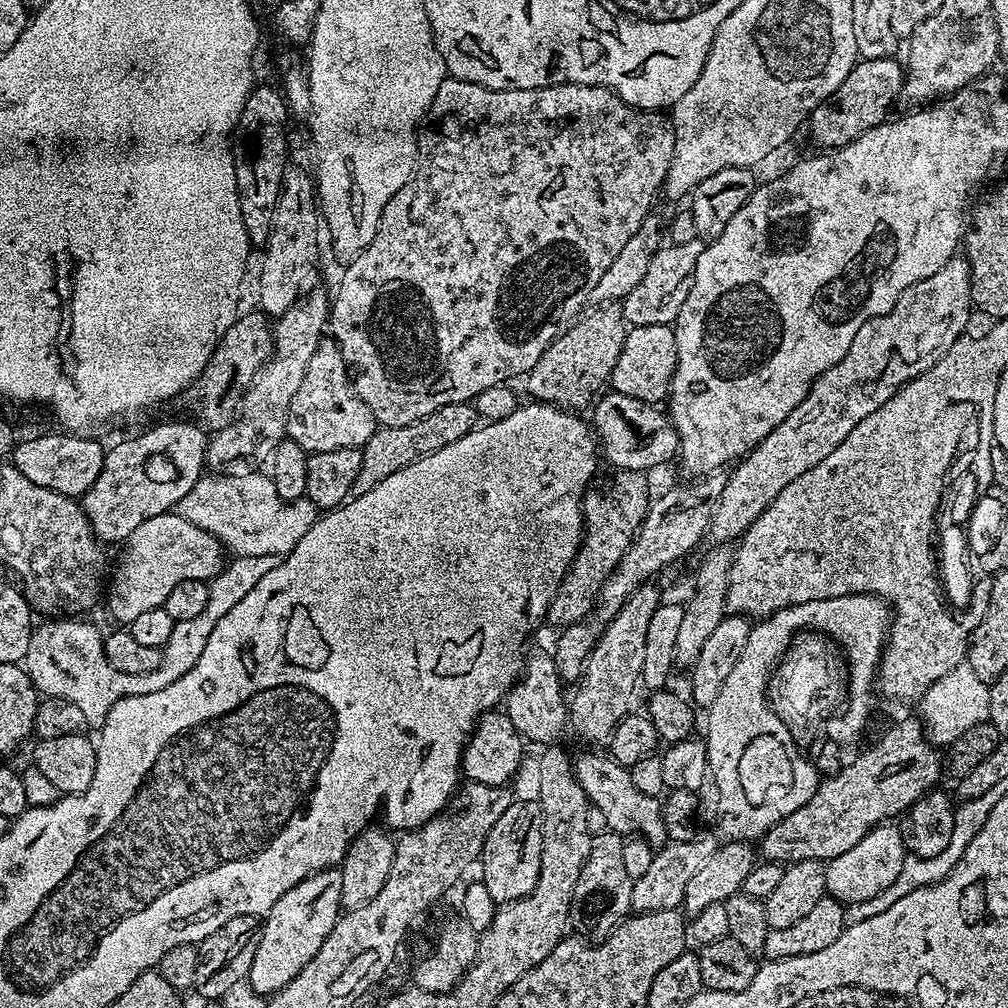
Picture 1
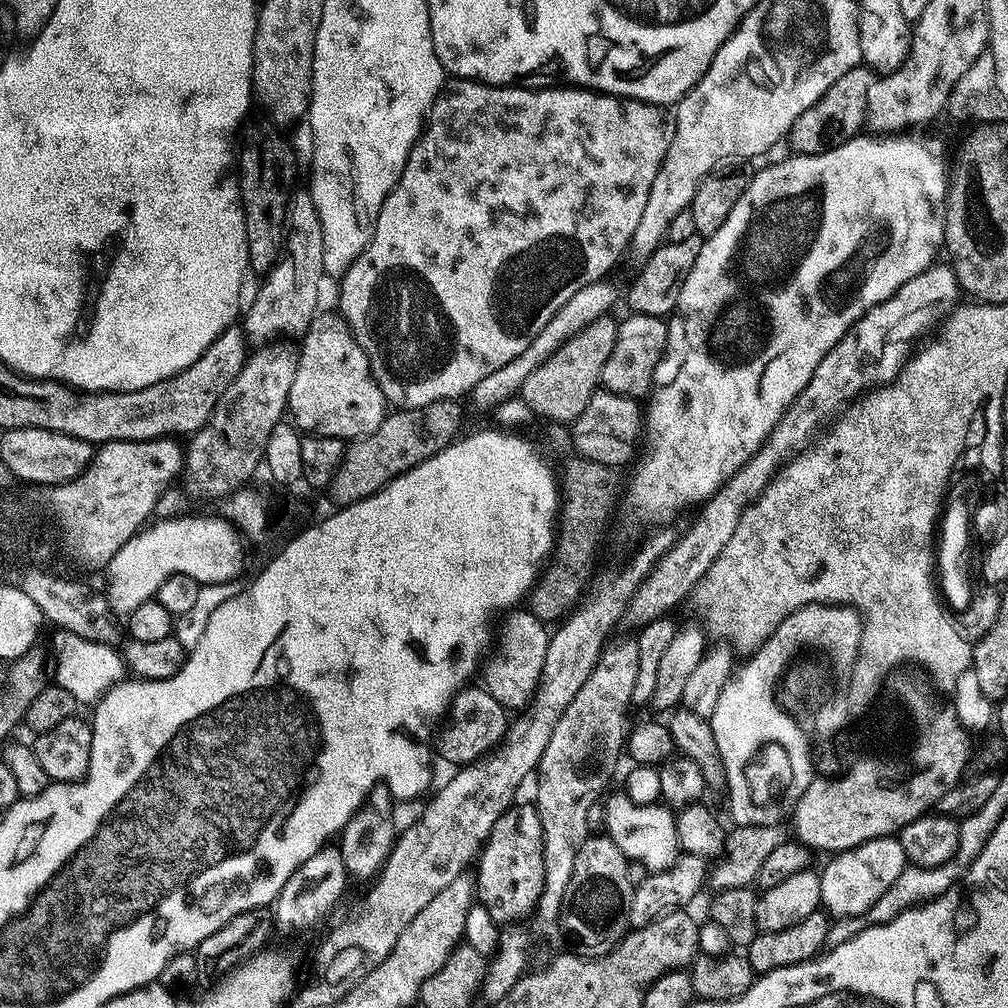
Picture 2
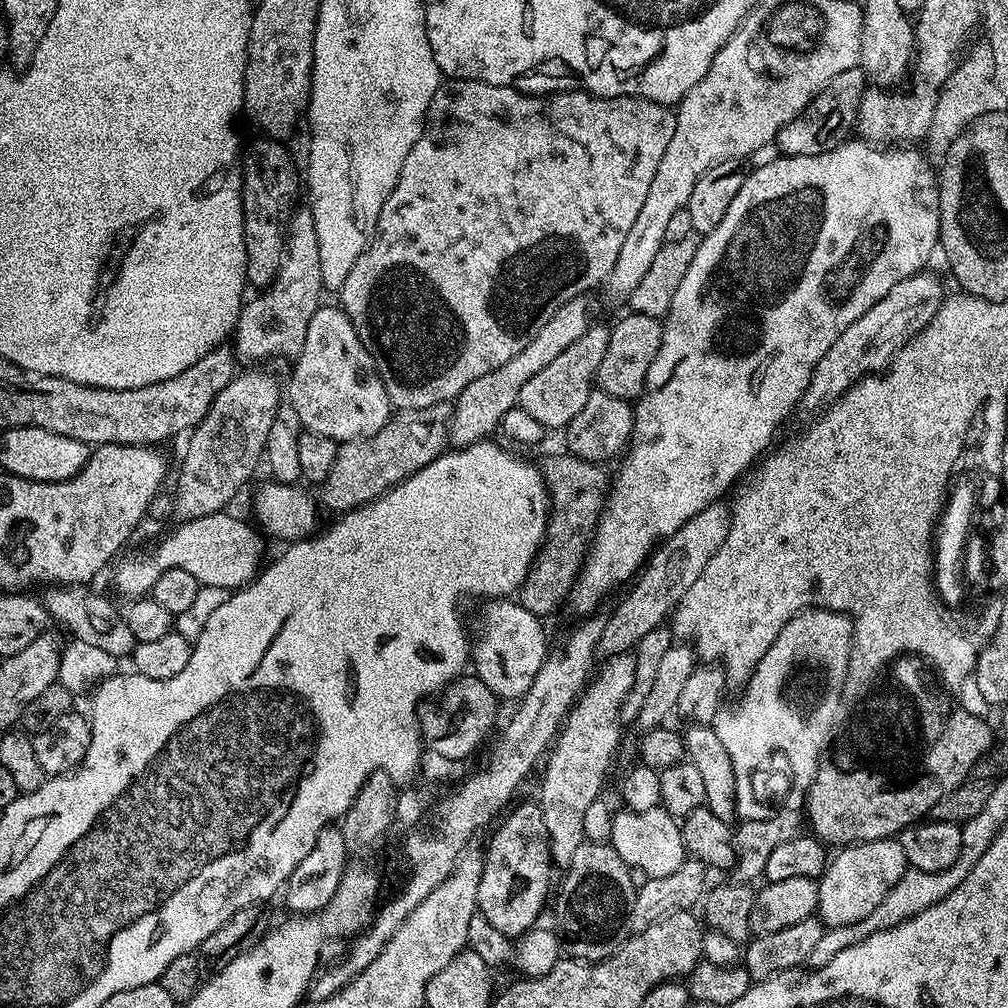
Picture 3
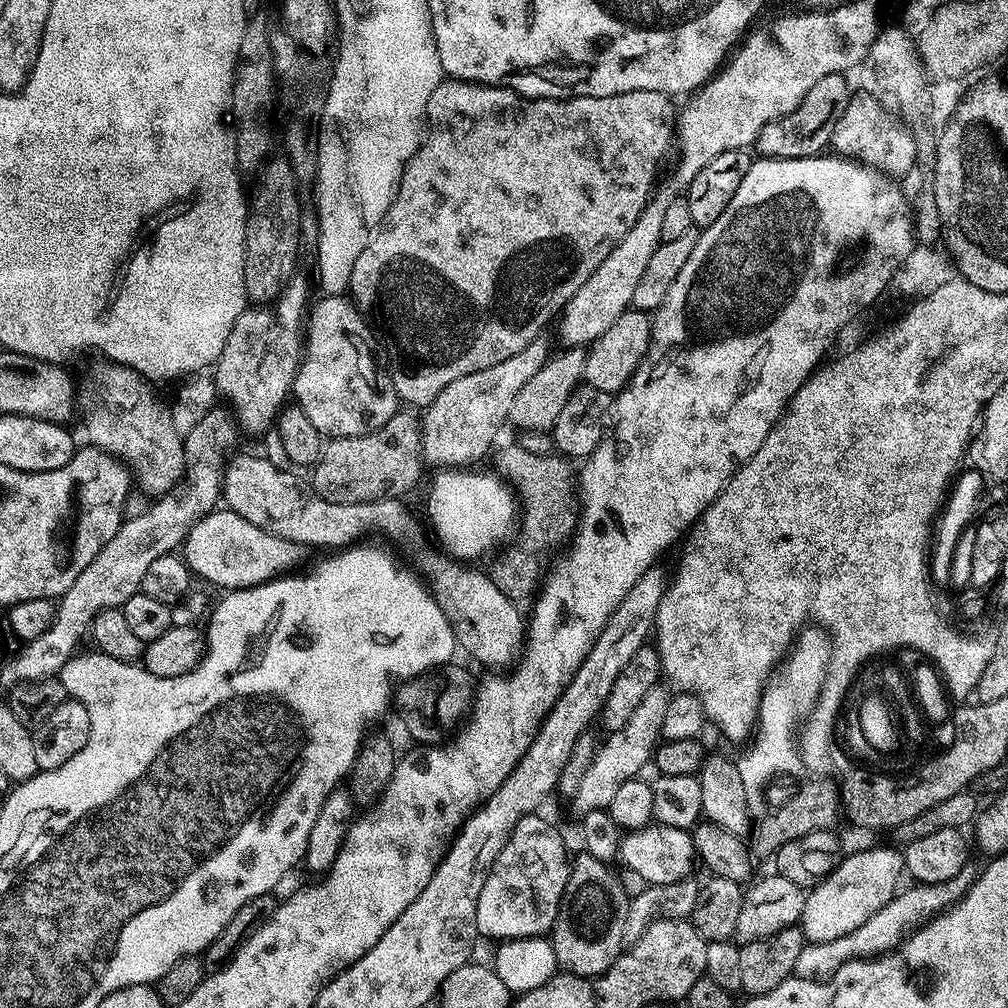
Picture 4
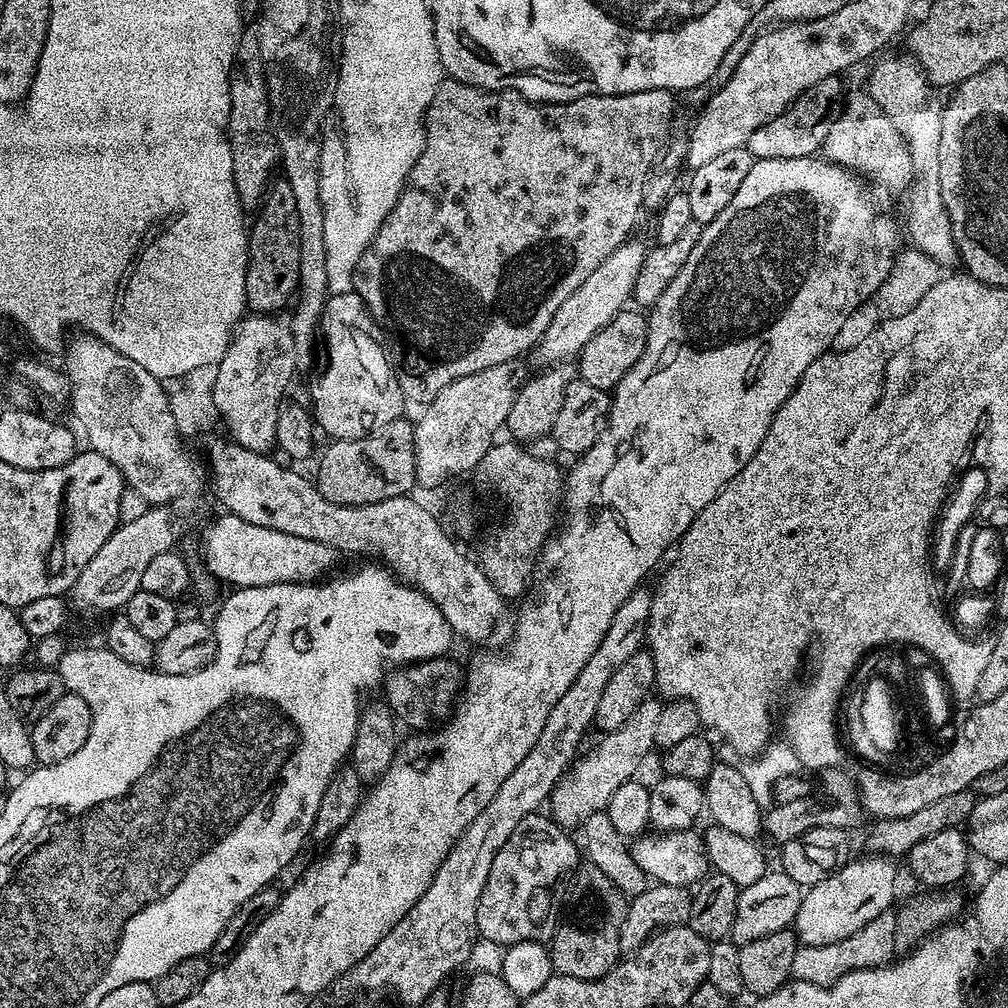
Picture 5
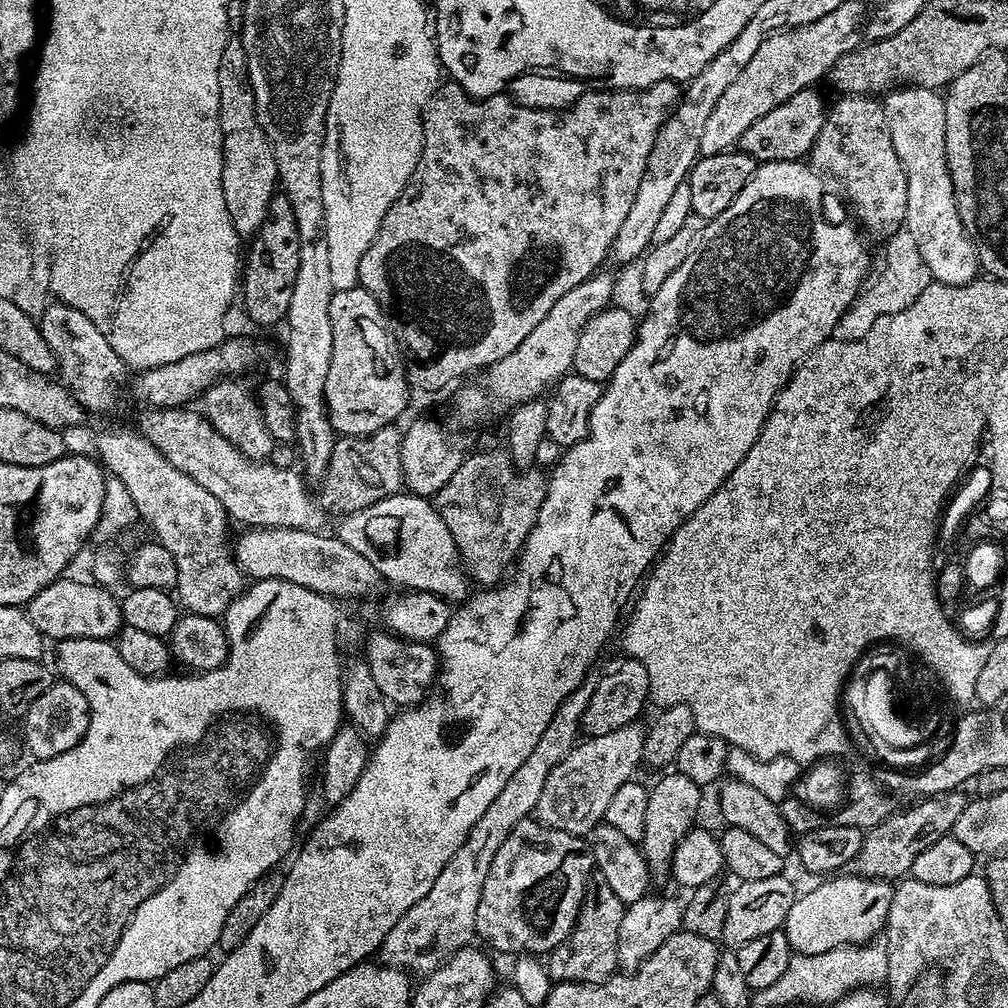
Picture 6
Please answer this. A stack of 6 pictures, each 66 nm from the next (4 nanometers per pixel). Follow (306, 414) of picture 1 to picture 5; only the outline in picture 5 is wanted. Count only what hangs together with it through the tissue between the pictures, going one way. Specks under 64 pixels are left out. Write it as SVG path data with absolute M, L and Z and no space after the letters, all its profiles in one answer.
M355 290L329 295L327 302L324 303L322 344L323 347L324 344L328 347L328 365L325 366L320 380L316 380L312 384L310 411L319 431L321 433L324 431L332 440L353 440L382 430L382 426L386 426L386 422L401 419L403 412L400 411L406 407L404 395L396 381L394 368L390 363L390 356L385 345L379 339L376 341L368 333L369 320L368 309L364 306L364 300Z

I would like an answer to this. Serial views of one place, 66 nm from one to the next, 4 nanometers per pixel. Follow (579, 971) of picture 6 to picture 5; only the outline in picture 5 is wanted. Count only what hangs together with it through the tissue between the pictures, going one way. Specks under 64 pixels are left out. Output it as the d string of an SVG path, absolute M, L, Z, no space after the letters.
M581 863L570 877L562 909L564 921L556 925L556 933L550 941L553 973L583 980L597 980L606 975L622 956L620 935L629 903L629 897L620 892L598 866Z

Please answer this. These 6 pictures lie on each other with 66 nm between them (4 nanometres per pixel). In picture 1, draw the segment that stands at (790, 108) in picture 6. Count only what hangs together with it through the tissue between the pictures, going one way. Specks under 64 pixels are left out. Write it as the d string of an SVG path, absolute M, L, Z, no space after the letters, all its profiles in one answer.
M887 56L873 60L861 59L846 74L842 86L830 94L822 103L811 112L806 120L806 132L812 135L812 140L820 150L835 150L845 148L871 128L885 123L889 119L888 111L892 103L901 99L904 91L905 69L899 59Z

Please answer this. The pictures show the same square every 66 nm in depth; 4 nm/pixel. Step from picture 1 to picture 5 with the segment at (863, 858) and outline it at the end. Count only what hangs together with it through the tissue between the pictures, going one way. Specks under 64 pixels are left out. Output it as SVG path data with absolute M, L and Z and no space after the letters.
M875 854L865 855L865 860L849 859L836 872L825 880L817 880L801 895L798 914L794 921L797 941L803 946L826 946L830 942L838 942L842 938L850 938L850 934L858 934L866 922L878 918L878 914L889 911L893 907L892 899L896 896L896 868L891 859Z

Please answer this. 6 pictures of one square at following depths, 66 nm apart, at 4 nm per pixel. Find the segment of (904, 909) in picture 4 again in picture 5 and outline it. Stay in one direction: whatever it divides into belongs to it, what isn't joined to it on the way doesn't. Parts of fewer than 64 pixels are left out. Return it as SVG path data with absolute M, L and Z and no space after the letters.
M889 910L866 922L866 926L862 926L858 934L850 934L850 938L842 938L826 946L797 947L794 954L794 976L798 980L809 980L811 984L827 986L847 972L859 968L878 968L889 963L893 959L892 952L896 951L896 912Z

